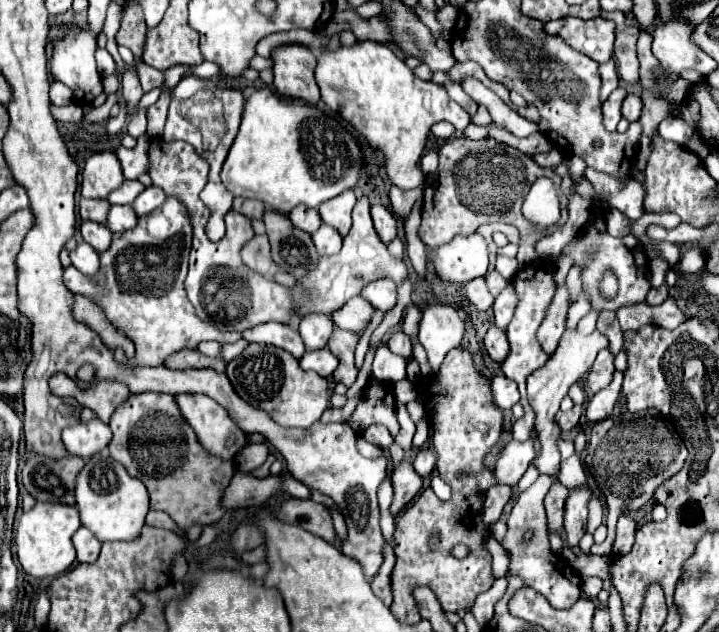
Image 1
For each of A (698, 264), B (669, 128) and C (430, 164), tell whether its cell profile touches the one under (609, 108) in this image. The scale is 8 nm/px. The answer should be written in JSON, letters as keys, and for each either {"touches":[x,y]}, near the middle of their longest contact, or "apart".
{"A":"apart","B":"apart","C":"apart"}

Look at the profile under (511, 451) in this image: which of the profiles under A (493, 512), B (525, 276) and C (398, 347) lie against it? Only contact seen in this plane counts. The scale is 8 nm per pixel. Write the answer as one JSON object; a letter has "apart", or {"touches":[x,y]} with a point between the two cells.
{"A":{"touches":[506,485]},"B":{"touches":[520,441]},"C":"apart"}

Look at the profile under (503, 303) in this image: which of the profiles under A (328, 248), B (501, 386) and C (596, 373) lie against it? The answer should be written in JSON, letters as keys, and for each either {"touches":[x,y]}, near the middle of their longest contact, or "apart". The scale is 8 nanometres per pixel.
{"A":"apart","B":"apart","C":"apart"}

